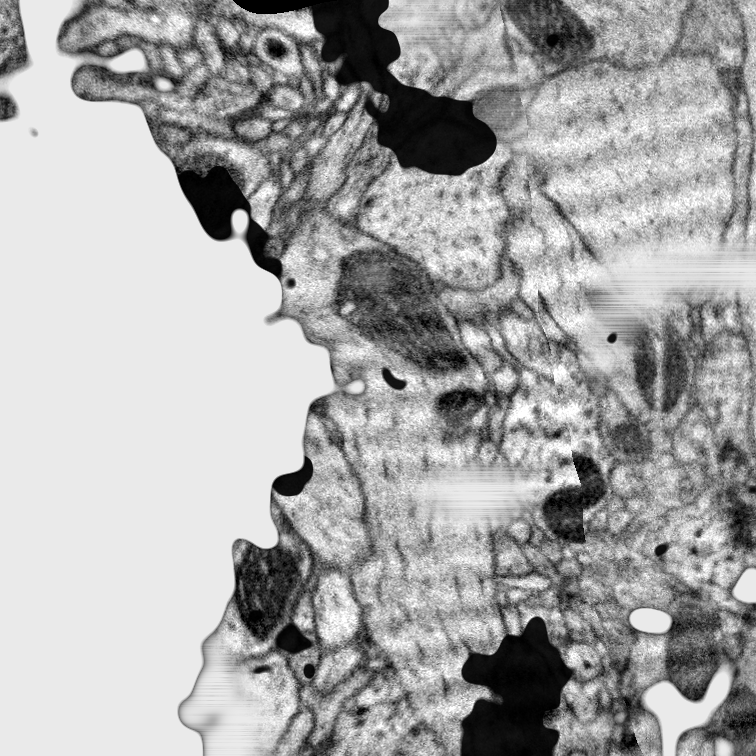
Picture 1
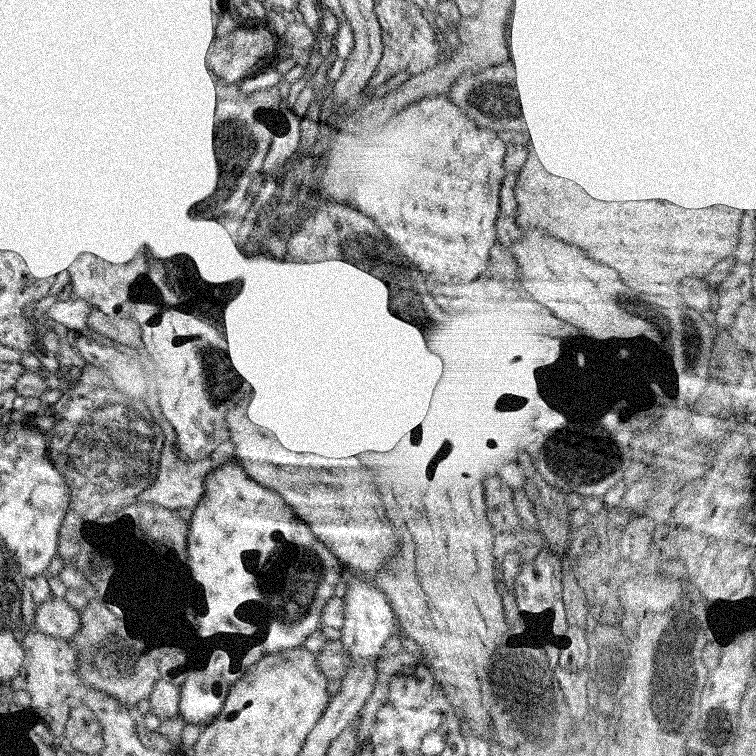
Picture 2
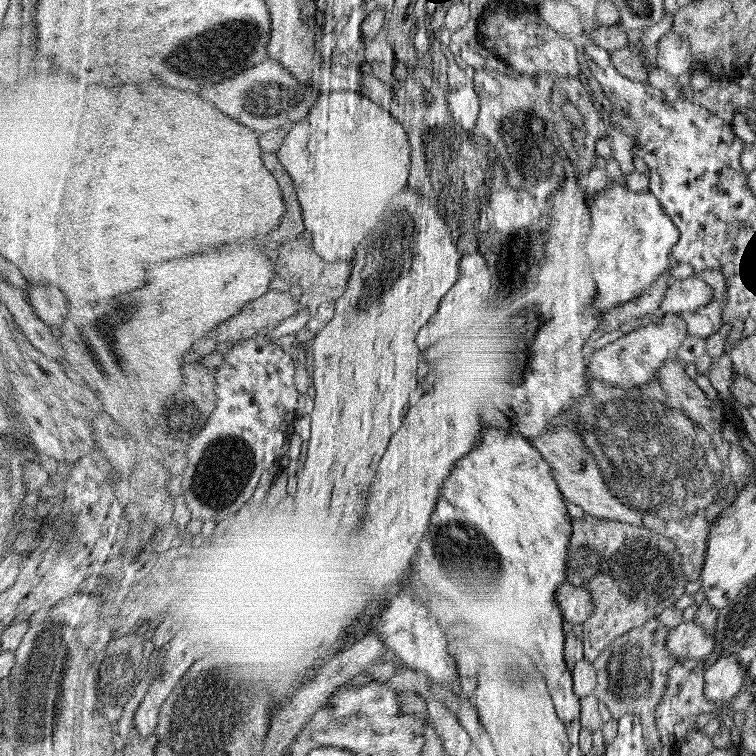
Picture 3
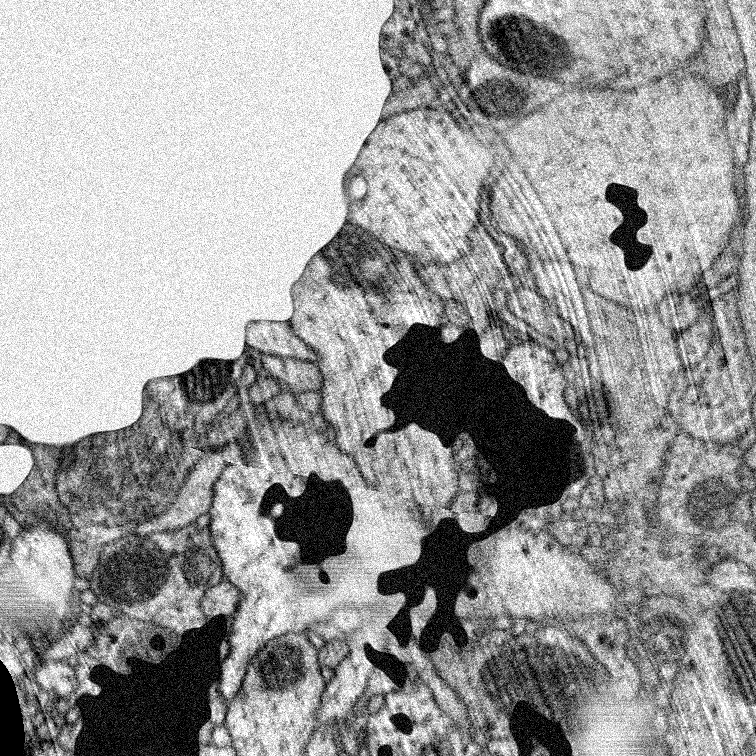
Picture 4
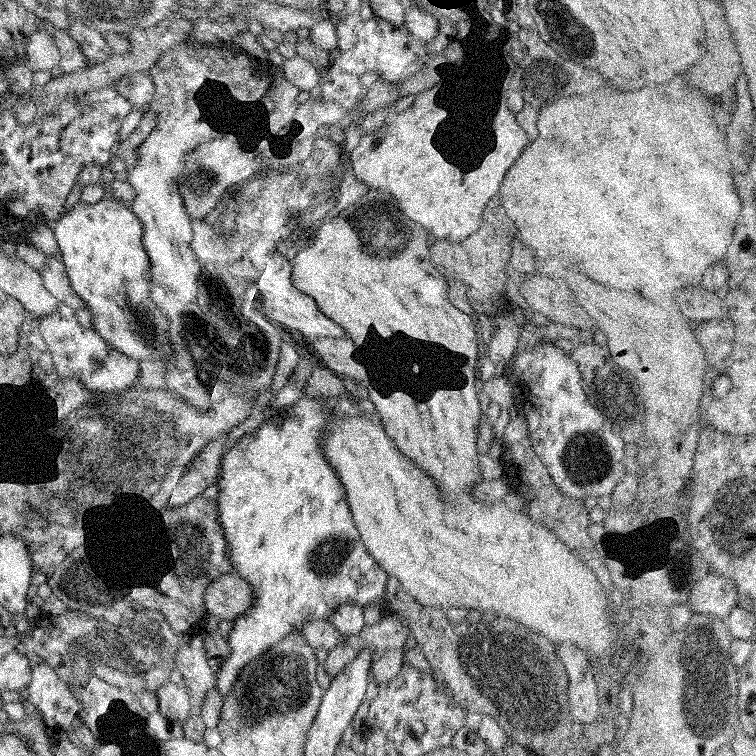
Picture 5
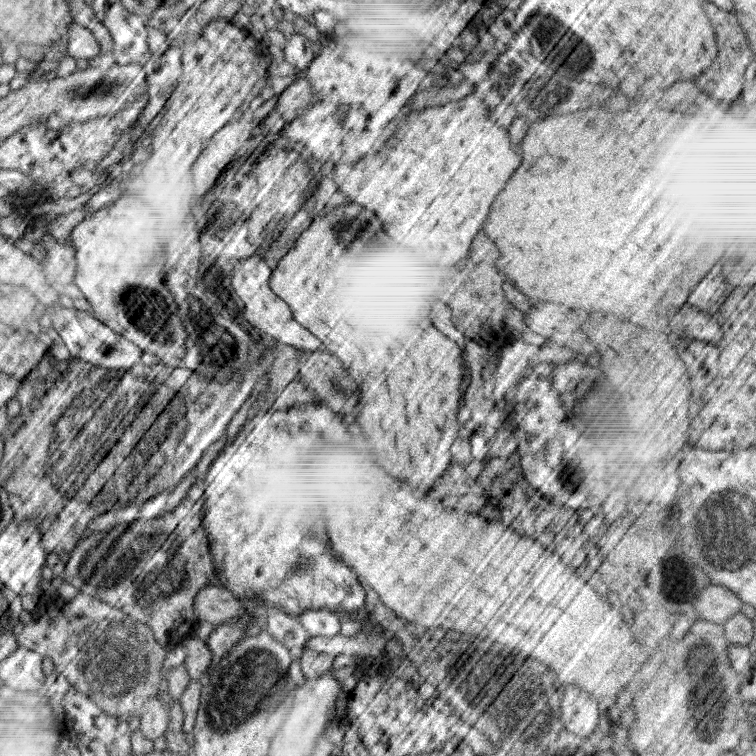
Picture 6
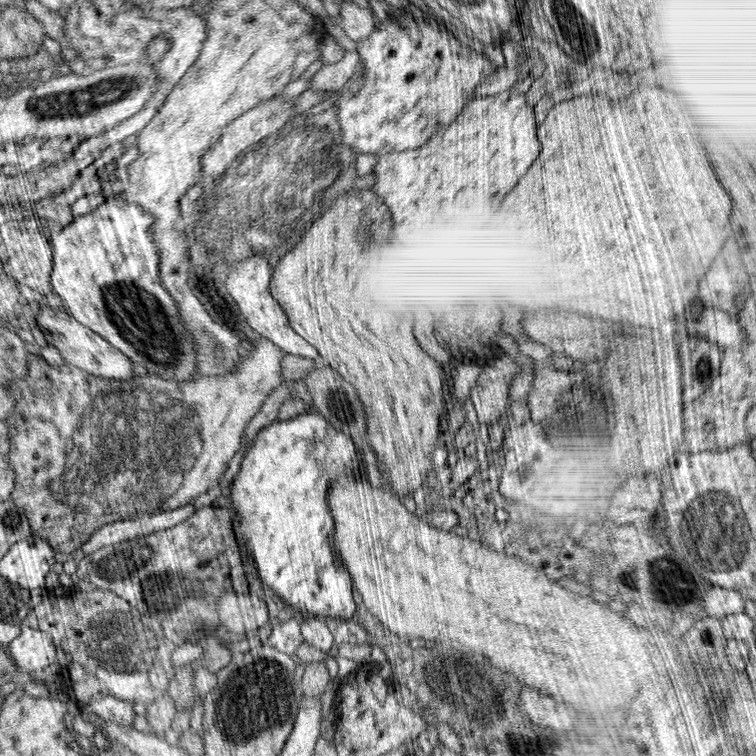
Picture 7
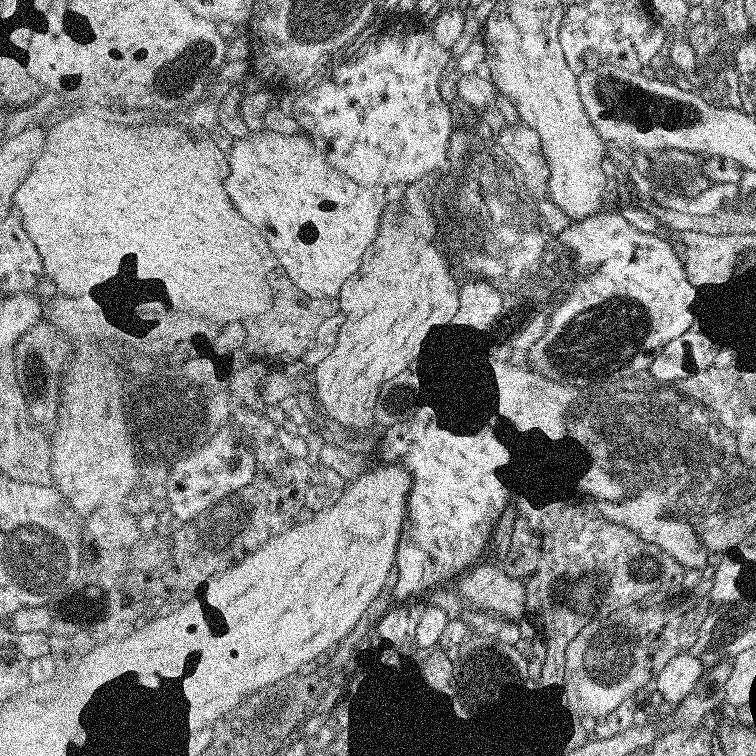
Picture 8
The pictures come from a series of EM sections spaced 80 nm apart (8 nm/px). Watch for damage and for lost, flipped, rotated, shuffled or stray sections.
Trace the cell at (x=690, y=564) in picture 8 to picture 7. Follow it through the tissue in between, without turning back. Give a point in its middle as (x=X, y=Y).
(x=109, y=534)

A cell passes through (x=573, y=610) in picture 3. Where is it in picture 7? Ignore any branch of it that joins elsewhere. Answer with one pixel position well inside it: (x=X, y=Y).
(x=238, y=613)

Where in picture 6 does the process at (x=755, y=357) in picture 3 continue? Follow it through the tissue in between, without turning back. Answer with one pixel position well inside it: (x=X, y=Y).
(x=17, y=309)

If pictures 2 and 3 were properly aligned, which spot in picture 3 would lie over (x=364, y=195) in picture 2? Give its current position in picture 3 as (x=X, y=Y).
(x=398, y=173)

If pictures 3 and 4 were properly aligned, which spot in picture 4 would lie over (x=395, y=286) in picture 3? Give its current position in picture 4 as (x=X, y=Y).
(x=355, y=301)

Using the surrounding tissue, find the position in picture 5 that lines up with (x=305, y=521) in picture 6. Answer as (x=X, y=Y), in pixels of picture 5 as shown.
(x=337, y=503)

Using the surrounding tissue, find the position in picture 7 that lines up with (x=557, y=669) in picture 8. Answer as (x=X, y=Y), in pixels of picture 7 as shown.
(x=181, y=670)

